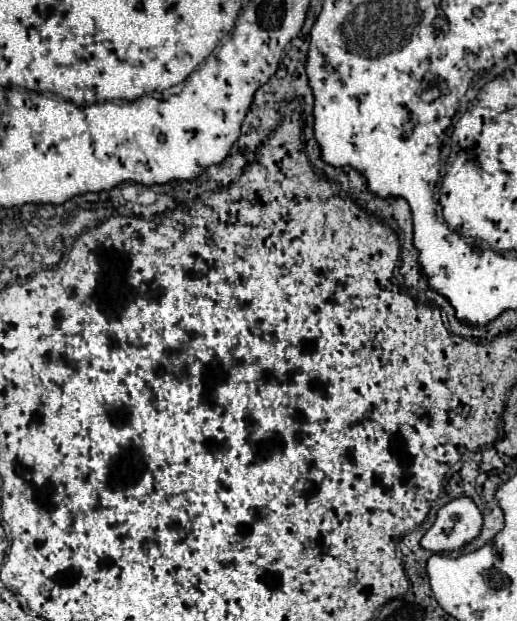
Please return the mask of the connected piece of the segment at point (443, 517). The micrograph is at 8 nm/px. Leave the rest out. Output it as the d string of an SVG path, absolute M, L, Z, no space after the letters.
M460 497L438 511L434 525L422 537L420 545L434 553L458 551L480 535L482 513L472 499Z

